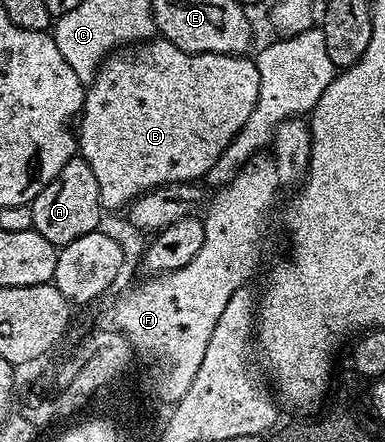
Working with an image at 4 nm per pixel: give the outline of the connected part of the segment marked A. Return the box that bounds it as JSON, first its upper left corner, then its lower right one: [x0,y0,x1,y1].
[31,157,103,249]

